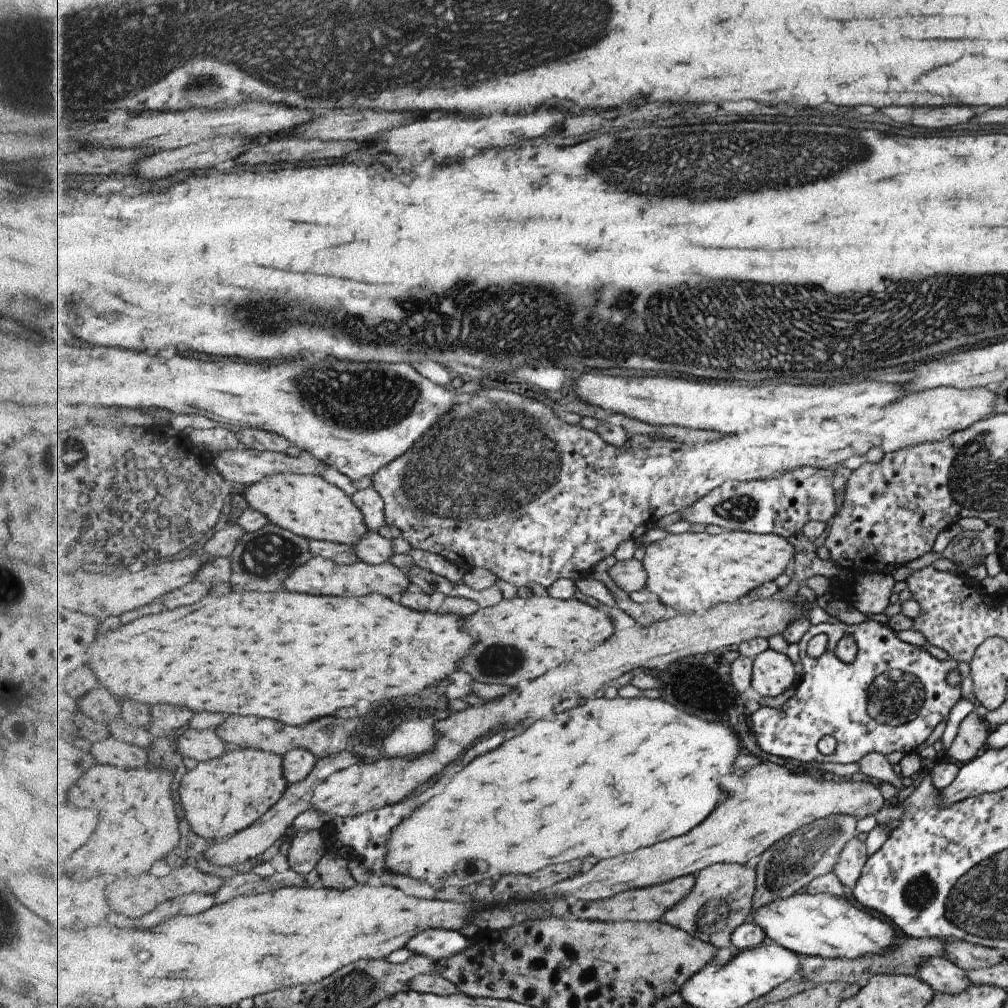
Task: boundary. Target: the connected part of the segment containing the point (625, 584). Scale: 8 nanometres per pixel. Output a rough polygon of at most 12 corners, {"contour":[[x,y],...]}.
{"contour":[[617,561],[610,576],[622,590],[648,589],[644,561]]}

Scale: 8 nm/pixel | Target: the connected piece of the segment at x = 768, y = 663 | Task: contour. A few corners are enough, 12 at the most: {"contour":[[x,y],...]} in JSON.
{"contour":[[768,649],[755,659],[753,693],[778,698],[796,687],[794,660]]}

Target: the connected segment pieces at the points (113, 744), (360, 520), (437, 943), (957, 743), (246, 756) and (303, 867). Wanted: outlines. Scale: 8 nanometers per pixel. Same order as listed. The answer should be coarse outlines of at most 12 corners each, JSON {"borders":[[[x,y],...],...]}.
{"borders":[[[114,737],[87,748],[96,762],[146,768],[150,754],[138,744]],[[321,475],[247,487],[249,507],[309,539],[354,545],[371,531],[354,495]],[[430,928],[408,948],[432,960],[464,952],[471,939],[458,930]],[[974,710],[962,719],[947,753],[964,765],[981,753],[986,722]],[[238,746],[187,772],[194,832],[223,841],[290,787],[283,755]],[[301,830],[289,866],[302,876],[314,872],[328,852],[322,830]]]}

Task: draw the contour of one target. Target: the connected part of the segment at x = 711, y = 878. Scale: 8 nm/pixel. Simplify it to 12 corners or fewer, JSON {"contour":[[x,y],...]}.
{"contour":[[705,868],[660,921],[719,948],[754,910],[758,869]]}

